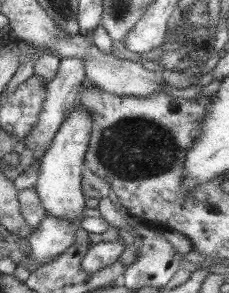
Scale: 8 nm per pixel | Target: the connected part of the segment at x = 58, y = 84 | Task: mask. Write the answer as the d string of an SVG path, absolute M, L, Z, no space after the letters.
M63 57L59 60L57 74L53 76L53 79L47 81L41 112L37 116L37 124L31 128L31 132L27 134L27 140L24 143L24 146L37 156L42 155L45 149L48 148L51 137L57 133L63 117L67 117L67 111L76 105L79 96L79 85L81 85L84 78L85 65L81 61L81 57Z

